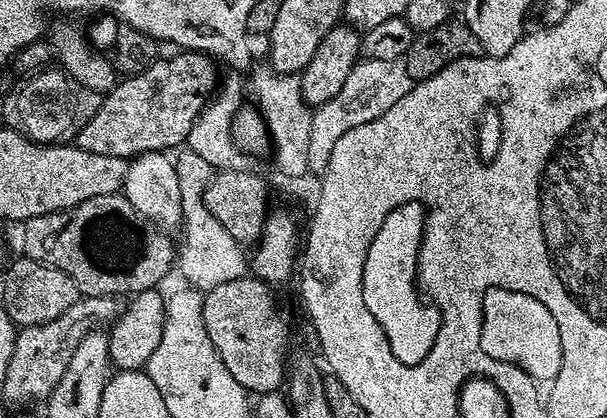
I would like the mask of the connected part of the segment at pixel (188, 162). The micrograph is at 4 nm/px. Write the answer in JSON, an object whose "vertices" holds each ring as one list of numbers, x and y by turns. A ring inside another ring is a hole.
{"vertices":[[184,150,175,157,178,170,178,190,182,190,182,206,184,218,184,252,178,256,178,272,185,276,187,283,201,293,210,291,214,286,222,286,222,282,234,282,249,271,250,264,246,259,245,249,234,238,230,238,230,230,210,214,204,201,204,187,212,181,214,169,198,154],[184,152,184,153,183,153],[245,252,245,256,244,256]]}

